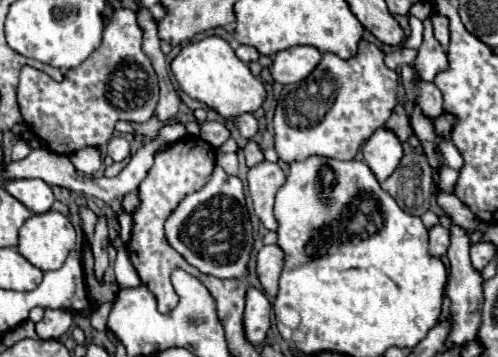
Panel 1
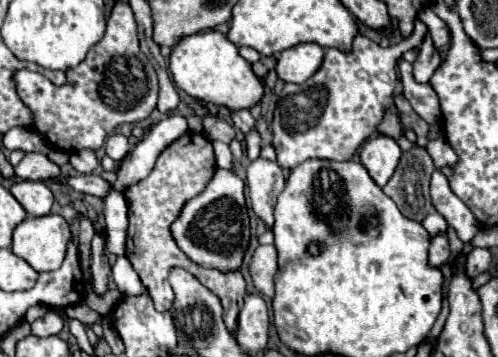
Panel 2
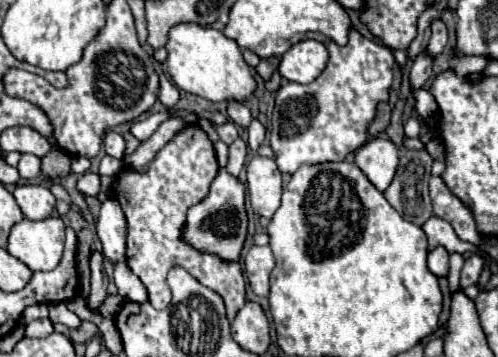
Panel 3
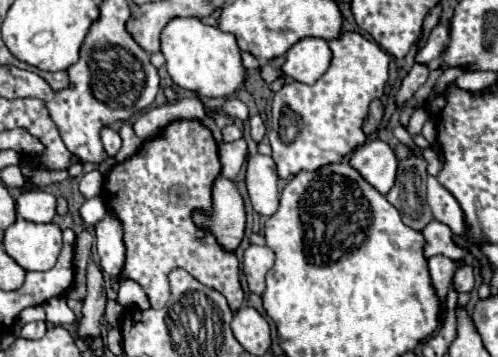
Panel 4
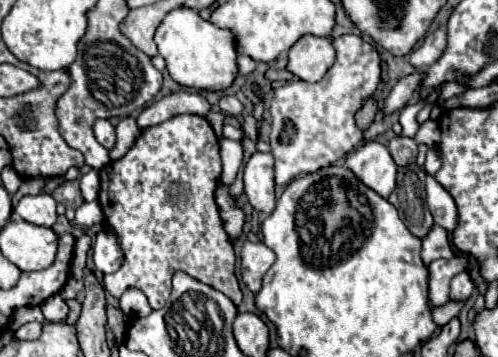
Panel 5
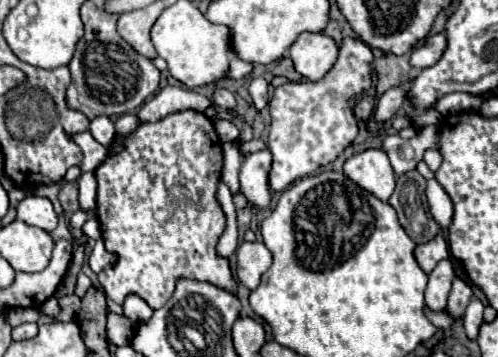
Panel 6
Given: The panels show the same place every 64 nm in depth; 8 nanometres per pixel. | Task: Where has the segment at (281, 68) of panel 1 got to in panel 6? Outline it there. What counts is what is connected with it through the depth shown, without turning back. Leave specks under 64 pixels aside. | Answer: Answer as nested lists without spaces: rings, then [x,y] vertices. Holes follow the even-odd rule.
[[[302,32],[290,46],[294,70],[308,80],[320,80],[338,58],[338,44],[326,34]]]

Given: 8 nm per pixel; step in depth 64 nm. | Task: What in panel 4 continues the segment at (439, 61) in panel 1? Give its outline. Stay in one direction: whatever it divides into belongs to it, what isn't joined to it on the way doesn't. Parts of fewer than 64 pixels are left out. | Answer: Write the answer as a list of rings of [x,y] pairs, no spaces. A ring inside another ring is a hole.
[[[414,64],[412,70],[408,72],[408,76],[402,80],[402,88],[396,94],[396,102],[404,104],[424,82],[428,80],[428,66],[426,64]]]

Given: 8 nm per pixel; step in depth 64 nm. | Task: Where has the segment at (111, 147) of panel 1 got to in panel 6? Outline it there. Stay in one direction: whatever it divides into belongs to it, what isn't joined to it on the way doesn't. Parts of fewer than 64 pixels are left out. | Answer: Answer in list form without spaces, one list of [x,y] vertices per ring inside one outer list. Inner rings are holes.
[[[98,116],[98,118],[94,118],[92,122],[90,122],[90,134],[102,144],[102,146],[110,146],[112,144],[112,140],[114,140],[114,136],[116,136],[116,132],[114,132],[114,122],[108,118],[108,116]]]

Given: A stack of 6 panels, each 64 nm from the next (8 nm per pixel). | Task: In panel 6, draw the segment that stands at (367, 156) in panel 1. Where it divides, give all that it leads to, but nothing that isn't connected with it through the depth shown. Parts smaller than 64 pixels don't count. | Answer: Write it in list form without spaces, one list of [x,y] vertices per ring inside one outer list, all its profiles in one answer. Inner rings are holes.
[[[366,148],[350,156],[344,164],[344,174],[382,202],[388,202],[396,186],[392,164],[388,164],[388,154],[382,148]]]

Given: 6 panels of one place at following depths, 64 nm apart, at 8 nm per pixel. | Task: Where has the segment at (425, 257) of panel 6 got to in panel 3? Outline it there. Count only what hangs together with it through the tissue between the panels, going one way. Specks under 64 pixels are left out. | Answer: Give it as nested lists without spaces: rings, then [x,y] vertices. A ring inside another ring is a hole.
[[[430,216],[422,230],[426,232],[428,236],[428,248],[436,248],[436,246],[444,246],[448,252],[476,252],[478,248],[469,242],[462,242],[458,240],[458,236],[454,234],[452,226],[446,222],[446,220],[440,220],[438,216]]]

